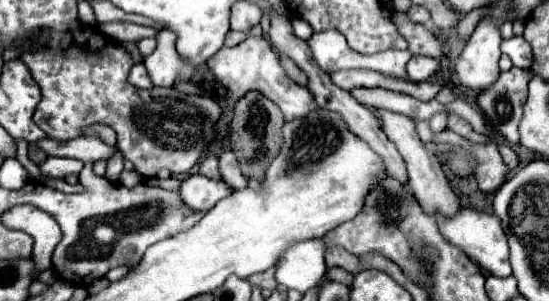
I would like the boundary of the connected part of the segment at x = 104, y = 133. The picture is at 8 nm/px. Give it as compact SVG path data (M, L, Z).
M96 123L90 129L86 129L86 135L88 137L98 137L98 139L106 141L106 145L116 145L116 133L114 133L114 129L110 129L110 127L102 125L102 123Z

